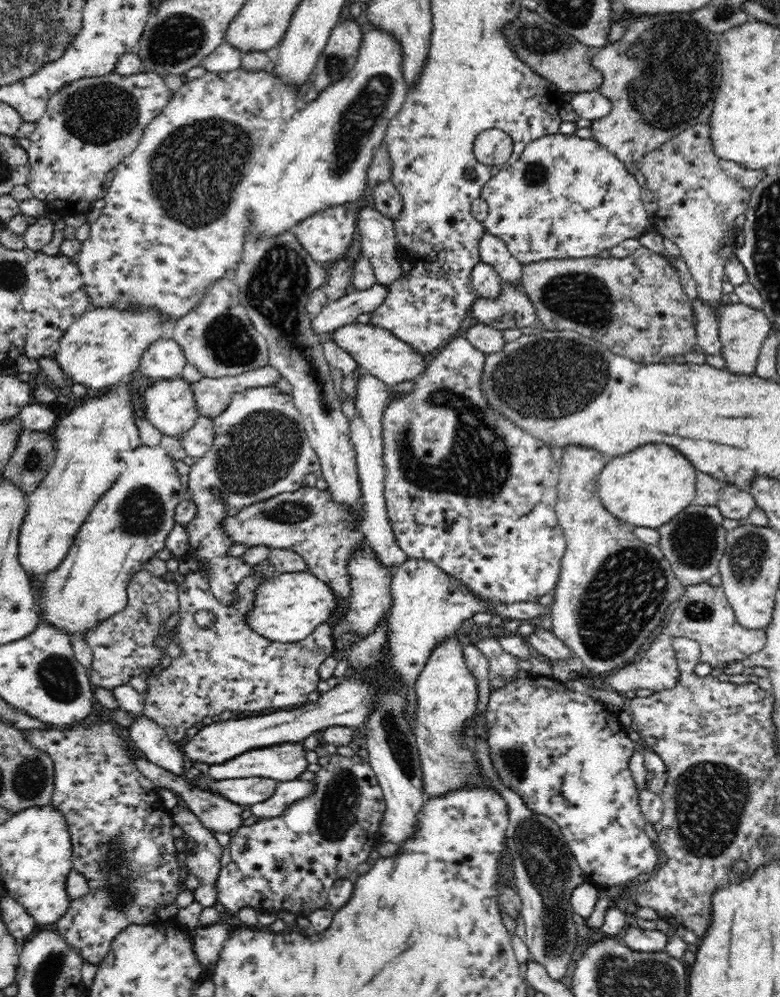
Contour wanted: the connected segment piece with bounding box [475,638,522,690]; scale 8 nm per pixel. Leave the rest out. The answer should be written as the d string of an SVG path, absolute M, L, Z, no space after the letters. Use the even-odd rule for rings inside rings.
M485 638L479 640L475 645L484 653L486 659L488 659L488 682L490 683L491 690L501 689L509 685L517 677L517 674L522 671L518 665L520 660L511 653L504 651L504 648L500 645L498 640Z

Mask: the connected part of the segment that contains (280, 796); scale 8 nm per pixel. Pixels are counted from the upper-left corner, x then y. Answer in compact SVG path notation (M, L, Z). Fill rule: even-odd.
M300 780L279 782L279 786L274 791L274 794L264 802L252 805L251 813L256 820L274 818L280 816L284 810L293 802L310 796L312 792L311 782L300 782Z

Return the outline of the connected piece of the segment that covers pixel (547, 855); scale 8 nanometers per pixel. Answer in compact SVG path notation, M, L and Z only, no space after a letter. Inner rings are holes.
M477 740L476 749L476 757L484 766L486 781L504 797L508 808L506 846L510 867L514 870L516 891L522 901L521 915L526 933L524 944L534 963L542 965L550 978L559 981L568 971L572 954L580 942L571 894L577 886L588 882L587 876L571 854L558 824L547 816L528 809L520 796L494 775L488 743Z

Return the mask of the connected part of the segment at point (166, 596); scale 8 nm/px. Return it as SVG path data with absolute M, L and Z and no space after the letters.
M142 568L128 582L128 604L124 610L100 620L96 626L88 628L84 640L93 652L93 659L88 668L92 686L112 690L130 680L130 676L142 672L156 671L160 668L162 652L154 647L154 638L158 635L165 639L170 625L166 622L170 614L178 612L179 594L176 581L164 581L162 577L151 575Z

